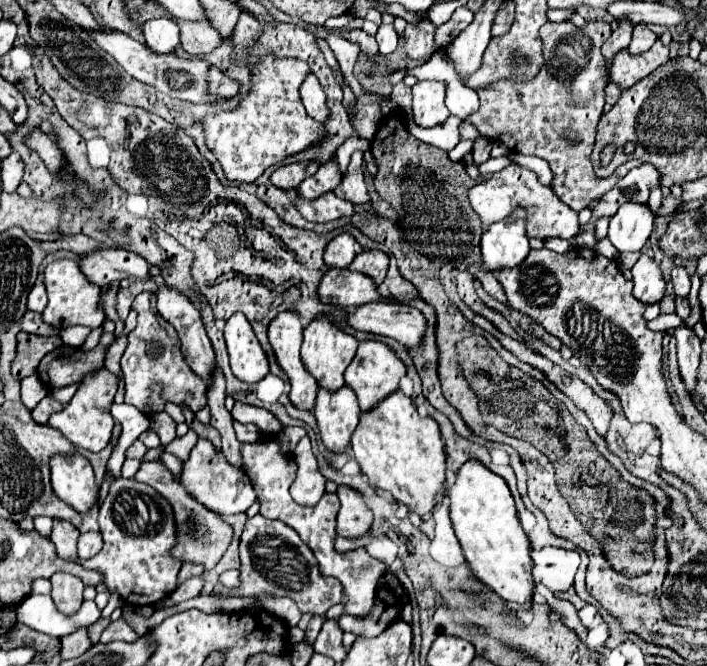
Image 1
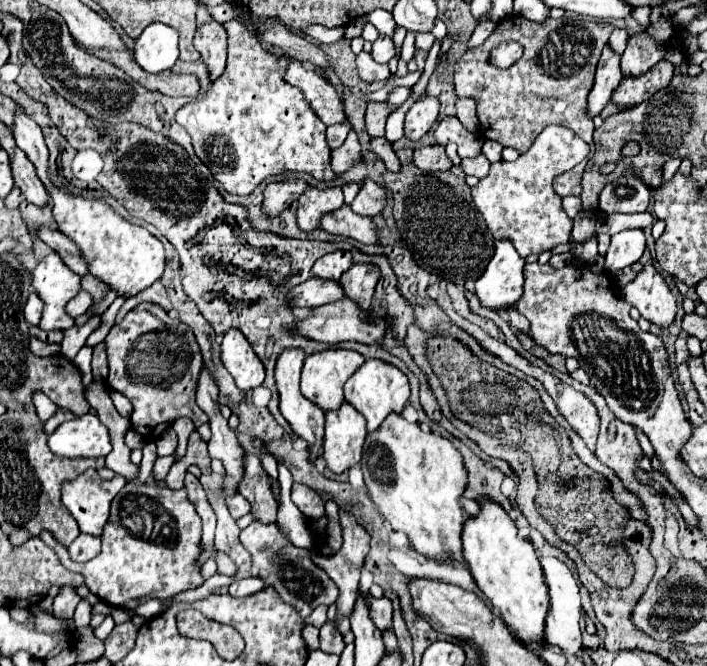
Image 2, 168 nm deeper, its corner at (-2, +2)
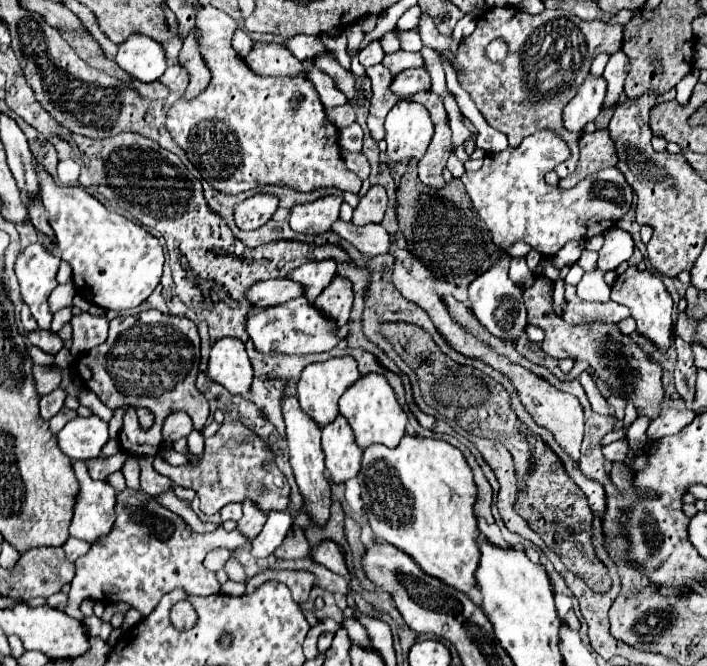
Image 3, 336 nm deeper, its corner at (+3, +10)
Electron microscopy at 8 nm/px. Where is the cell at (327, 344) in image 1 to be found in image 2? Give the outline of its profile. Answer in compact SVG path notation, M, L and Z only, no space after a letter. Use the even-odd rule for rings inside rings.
M329 349L309 355L301 373L301 393L325 413L339 409L345 381L363 365L363 361L363 355L347 349Z

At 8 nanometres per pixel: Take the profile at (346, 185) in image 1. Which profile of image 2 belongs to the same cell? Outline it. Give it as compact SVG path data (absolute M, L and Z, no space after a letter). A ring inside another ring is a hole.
M365 179L351 209L363 217L375 217L375 215L381 215L385 203L387 203L387 191L375 181Z

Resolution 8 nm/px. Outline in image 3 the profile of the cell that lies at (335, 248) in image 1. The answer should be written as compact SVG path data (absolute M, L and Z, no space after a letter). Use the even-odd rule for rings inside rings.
M324 259L324 261L306 261L306 265L300 265L290 273L290 279L298 281L306 287L306 299L314 301L322 289L332 281L336 273L336 261Z

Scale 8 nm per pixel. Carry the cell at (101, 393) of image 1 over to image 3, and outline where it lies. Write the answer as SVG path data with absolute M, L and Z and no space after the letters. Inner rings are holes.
M96 415L74 417L56 433L56 439L58 447L70 459L94 459L108 441L108 423L100 421Z

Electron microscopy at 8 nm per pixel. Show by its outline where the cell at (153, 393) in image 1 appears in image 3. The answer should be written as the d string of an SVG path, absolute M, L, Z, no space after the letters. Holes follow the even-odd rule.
M116 317L110 321L108 339L74 363L78 377L106 407L116 409L120 405L130 405L120 431L122 451L130 455L156 455L162 443L160 425L174 411L188 413L196 429L204 429L208 421L206 397L196 389L200 363L200 337L196 325L186 317L176 317L176 325L164 325L164 329L158 325L152 331L150 327L144 329L138 325L136 317ZM134 407L148 407L154 413L154 425L150 429L140 427Z

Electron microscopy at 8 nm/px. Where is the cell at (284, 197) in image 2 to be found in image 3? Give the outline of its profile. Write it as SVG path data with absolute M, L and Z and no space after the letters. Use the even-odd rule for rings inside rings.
M256 193L236 209L236 225L240 229L262 227L278 209L278 197L272 193Z

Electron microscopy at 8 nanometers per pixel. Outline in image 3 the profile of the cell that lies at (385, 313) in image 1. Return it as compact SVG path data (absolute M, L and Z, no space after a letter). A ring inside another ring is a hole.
M298 297L294 301L268 307L264 311L254 311L248 317L246 331L252 337L254 345L258 351L272 355L276 353L296 353L296 355L306 355L306 353L320 353L320 351L330 351L334 345L342 341L338 323L322 313L314 303L310 303L306 297Z

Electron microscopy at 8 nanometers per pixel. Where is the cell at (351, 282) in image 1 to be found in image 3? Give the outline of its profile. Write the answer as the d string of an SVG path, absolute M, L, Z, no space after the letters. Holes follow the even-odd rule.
M284 277L284 279L266 279L260 281L256 285L250 287L248 291L248 299L256 305L256 307L272 307L272 305L280 305L286 301L292 301L296 297L302 297L306 293L304 285Z

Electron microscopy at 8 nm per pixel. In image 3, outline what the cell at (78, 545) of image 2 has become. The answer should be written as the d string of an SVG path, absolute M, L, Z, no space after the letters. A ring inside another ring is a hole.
M70 537L62 547L64 547L64 551L66 551L66 559L68 559L68 561L76 561L76 559L82 557L84 553L88 553L90 543L88 543L88 541L82 541L82 539Z

